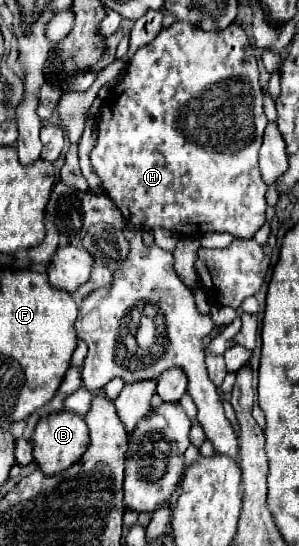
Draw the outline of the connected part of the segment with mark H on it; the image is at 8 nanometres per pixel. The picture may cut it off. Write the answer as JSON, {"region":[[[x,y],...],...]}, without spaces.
{"region":[[[176,21],[168,29],[160,29],[154,41],[140,47],[132,59],[128,61],[128,67],[124,69],[120,81],[114,85],[110,95],[100,105],[100,115],[96,119],[96,145],[90,151],[90,163],[92,171],[100,177],[102,187],[106,195],[118,205],[124,219],[132,223],[138,229],[150,231],[156,227],[170,229],[180,235],[202,235],[208,231],[226,231],[234,235],[236,239],[250,239],[254,233],[264,225],[266,217],[266,183],[262,181],[260,169],[258,169],[258,151],[262,145],[264,129],[268,125],[264,109],[262,109],[262,89],[260,89],[260,73],[256,67],[256,59],[252,55],[250,41],[244,33],[244,29],[234,21],[224,31],[202,31],[198,25],[190,25],[190,21]]]}

